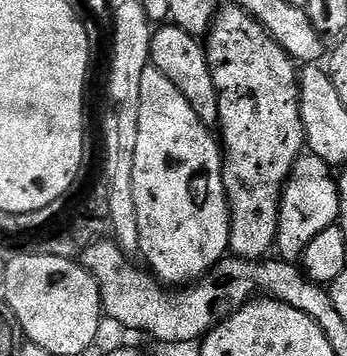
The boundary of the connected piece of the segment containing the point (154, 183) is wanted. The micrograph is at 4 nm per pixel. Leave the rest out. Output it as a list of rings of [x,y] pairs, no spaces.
[[[152,66],[147,67],[142,74],[140,121],[137,126],[132,189],[137,213],[139,255],[150,274],[160,283],[179,289],[208,275],[229,251],[231,211],[227,208],[223,184],[221,143],[214,134],[207,135],[208,124],[202,123],[197,113],[193,113],[193,105],[189,105],[189,101],[177,93],[177,85],[173,85],[165,73]]]

